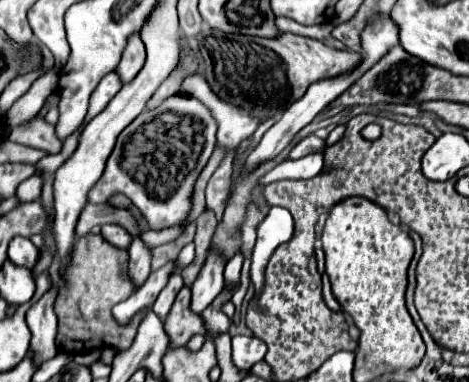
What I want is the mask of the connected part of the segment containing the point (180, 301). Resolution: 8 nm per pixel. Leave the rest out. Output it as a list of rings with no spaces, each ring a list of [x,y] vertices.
[[[183,285],[183,289],[179,291],[173,309],[165,321],[165,331],[171,339],[171,347],[179,347],[179,345],[187,345],[189,337],[193,337],[193,333],[199,335],[209,335],[205,321],[199,313],[193,313],[193,309],[189,309],[189,301],[191,301],[191,289],[187,285]]]

